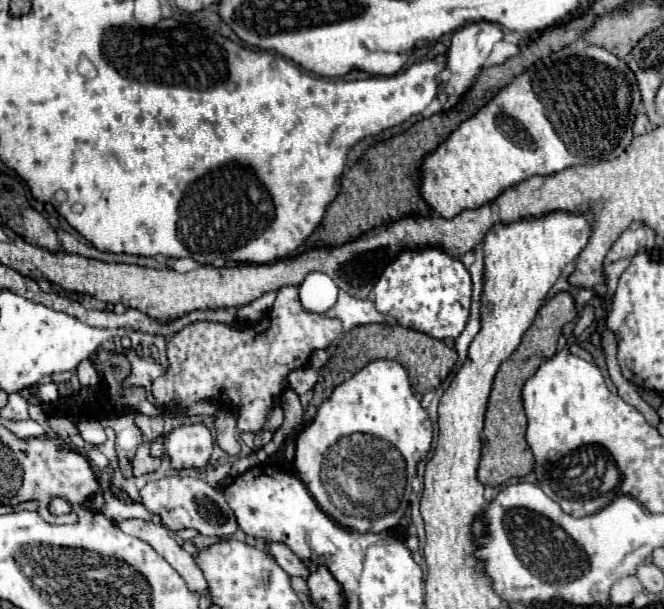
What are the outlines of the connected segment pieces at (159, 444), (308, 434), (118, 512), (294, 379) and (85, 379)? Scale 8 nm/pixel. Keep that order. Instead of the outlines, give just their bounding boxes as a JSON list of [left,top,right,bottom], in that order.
[[151,424,213,468],[295,360,433,532],[99,494,159,524],[287,366,317,394],[77,360,99,386]]

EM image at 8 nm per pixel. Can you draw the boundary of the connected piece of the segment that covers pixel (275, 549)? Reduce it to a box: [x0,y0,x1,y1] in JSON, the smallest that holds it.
[269,542,309,578]

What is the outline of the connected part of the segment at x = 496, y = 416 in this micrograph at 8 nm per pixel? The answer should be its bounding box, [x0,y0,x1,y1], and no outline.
[477,294,575,486]

